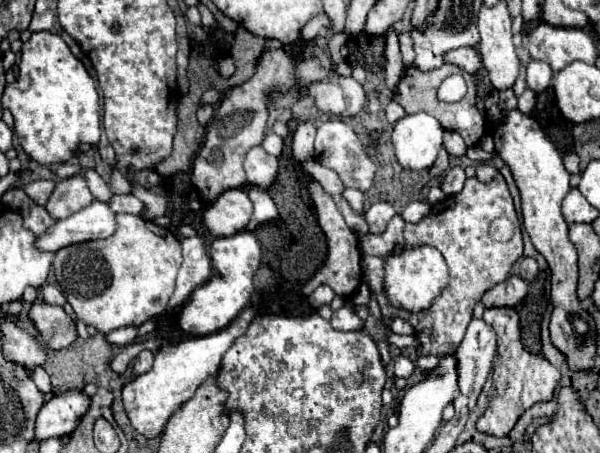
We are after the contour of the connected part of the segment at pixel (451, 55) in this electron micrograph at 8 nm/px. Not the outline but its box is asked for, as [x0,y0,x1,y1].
[443,47,483,85]

